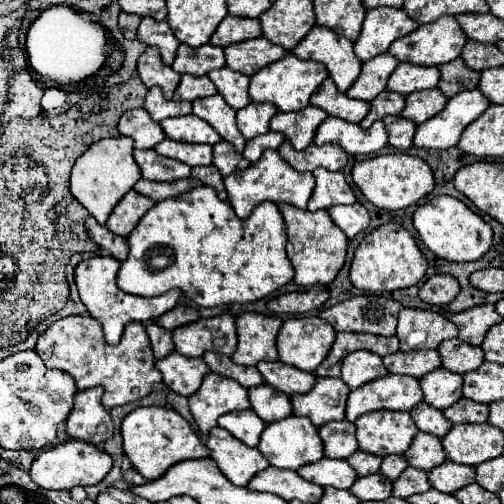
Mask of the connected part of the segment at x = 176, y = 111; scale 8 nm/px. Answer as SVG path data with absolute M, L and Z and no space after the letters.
M150 88L146 94L146 102L144 108L150 112L152 120L160 122L164 118L174 118L174 116L184 116L190 114L192 106L190 102L174 102L174 100L166 100L162 96L160 88Z

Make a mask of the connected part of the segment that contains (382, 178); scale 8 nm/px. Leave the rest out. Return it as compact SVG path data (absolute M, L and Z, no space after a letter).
M400 152L356 162L352 168L352 180L360 188L360 192L368 198L368 202L384 210L408 208L410 204L416 204L434 190L434 176L430 166L418 156L408 156Z

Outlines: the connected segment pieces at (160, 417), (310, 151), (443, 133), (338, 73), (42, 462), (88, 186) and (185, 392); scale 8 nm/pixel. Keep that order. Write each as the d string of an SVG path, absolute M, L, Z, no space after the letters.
M160 406L136 408L122 422L122 438L128 460L146 480L160 478L172 464L180 460L210 456L210 450L200 442L190 424L174 408L160 408Z
M288 140L282 142L282 146L278 148L280 156L298 172L306 172L306 170L316 170L316 168L326 168L326 170L342 170L346 166L346 152L342 152L342 148L334 142L324 144L324 146L314 146L310 144L306 150L298 152L292 148L292 144Z
M466 90L450 98L446 108L420 124L414 134L414 146L426 150L446 150L458 144L464 128L474 122L486 108L488 100L480 90Z
M314 26L292 50L292 54L300 60L322 62L328 68L336 88L340 92L346 92L356 82L362 68L362 62L356 58L352 46L354 44L350 40L338 36L334 30Z
M68 440L50 450L38 454L32 462L30 476L32 480L46 490L70 490L74 486L92 486L98 484L112 468L112 458L106 452L100 452L96 446L86 444L82 440Z
M118 136L118 138L106 138L94 142L86 154L82 154L70 176L70 192L74 198L88 210L90 216L96 218L98 224L106 224L110 212L120 202L120 198L132 190L136 180L140 178L140 168L132 158L132 140Z
M178 352L156 362L156 368L164 376L164 384L180 396L190 396L200 388L202 378L210 372L202 358L188 358Z

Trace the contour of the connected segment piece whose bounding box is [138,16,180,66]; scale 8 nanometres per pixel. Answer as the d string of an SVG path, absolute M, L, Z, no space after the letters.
M148 16L142 18L142 22L138 26L138 40L142 40L146 46L156 46L160 50L164 64L172 66L174 56L176 56L176 48L180 46L180 42L176 40L168 22L158 22Z

